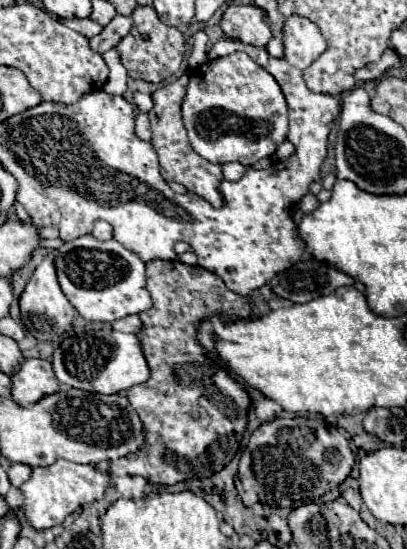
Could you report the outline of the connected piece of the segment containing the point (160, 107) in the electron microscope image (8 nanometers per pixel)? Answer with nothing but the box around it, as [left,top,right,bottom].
[147,73,223,207]

